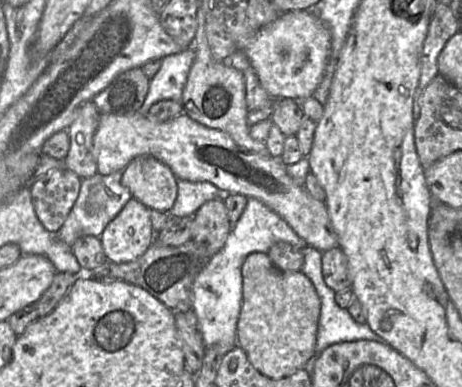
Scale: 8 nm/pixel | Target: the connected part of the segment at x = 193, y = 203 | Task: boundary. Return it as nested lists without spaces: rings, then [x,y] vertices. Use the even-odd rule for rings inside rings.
[[[177,180],[178,193],[174,205],[169,211],[169,216],[194,216],[196,211],[207,201],[222,198],[222,192],[212,183],[207,181],[192,182]]]

